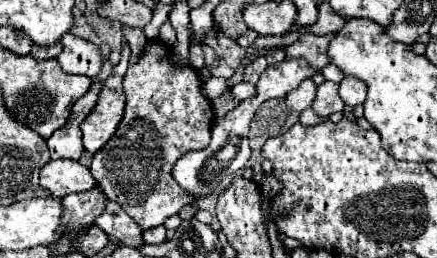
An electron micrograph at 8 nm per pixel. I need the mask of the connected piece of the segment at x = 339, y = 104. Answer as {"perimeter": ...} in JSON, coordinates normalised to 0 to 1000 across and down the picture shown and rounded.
{"perimeter":[[[744,314],[739,329],[725,337],[725,376],[712,407],[730,453],[753,453],[767,430],[785,430],[785,384],[776,376],[776,329]]]}

